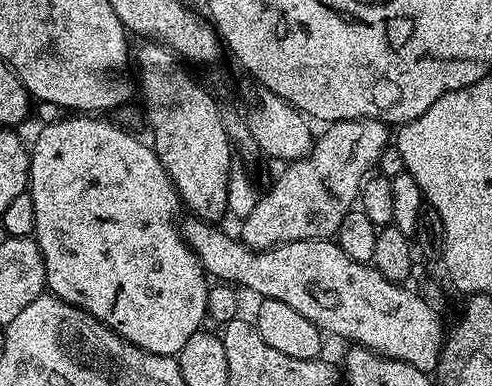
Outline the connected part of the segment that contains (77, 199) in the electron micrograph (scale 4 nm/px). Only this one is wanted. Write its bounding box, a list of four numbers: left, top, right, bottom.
[28,115,211,357]

